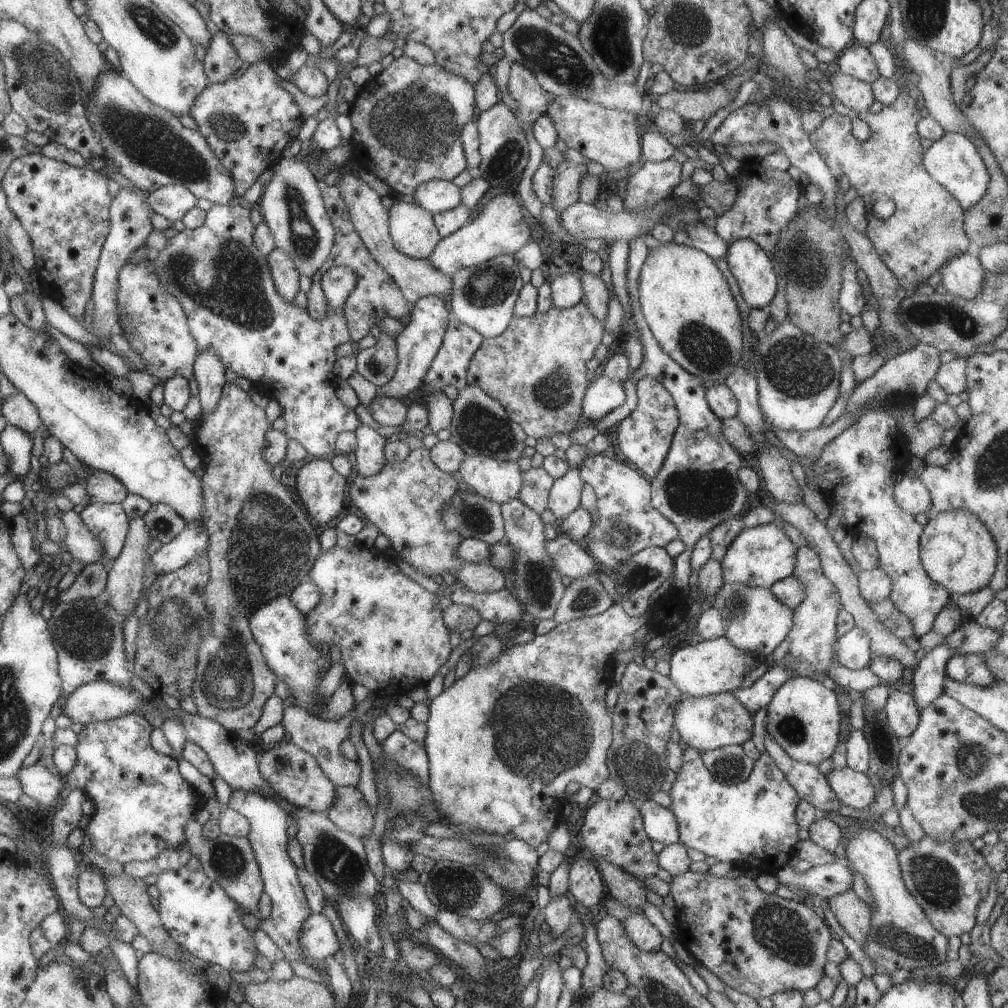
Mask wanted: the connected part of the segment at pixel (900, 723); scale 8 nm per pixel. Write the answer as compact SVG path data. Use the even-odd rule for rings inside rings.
M894 689L889 694L885 711L890 728L903 743L916 730L920 720L915 698L912 694Z

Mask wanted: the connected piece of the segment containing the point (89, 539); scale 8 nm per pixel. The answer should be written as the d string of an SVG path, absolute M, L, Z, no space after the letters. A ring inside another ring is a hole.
M71 509L70 511L60 511L60 520L63 520L67 528L67 537L65 538L65 550L68 550L73 556L73 560L87 565L88 563L102 562L101 546L99 541L87 529L81 516Z

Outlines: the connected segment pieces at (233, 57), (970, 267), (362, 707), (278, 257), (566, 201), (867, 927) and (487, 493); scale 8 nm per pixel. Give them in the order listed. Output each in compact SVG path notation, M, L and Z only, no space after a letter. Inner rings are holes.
M216 33L211 38L210 46L204 59L203 67L210 84L221 83L230 79L244 61L237 55L226 33Z
M969 253L949 260L940 270L947 292L971 301L984 288L985 268L981 260Z
M370 693L364 701L354 705L343 718L336 721L321 720L320 716L313 715L296 704L283 710L281 725L290 734L291 741L302 750L312 754L318 761L320 768L336 786L357 787L360 782L360 763L346 758L341 751L341 744L349 738L350 724L354 720L364 720L365 714L373 705L372 697L375 695Z
M274 249L268 256L271 273L280 296L288 302L294 301L299 289L301 276L294 261L289 258L289 254L282 249Z
M568 147L563 156L564 159L558 163L553 178L552 206L558 212L579 201L580 180L586 176L586 165L591 162L591 159L575 148Z
M852 888L829 898L828 902L844 930L862 946L871 931L871 906Z
M467 455L459 471L474 493L499 505L514 500L523 485L523 471L516 461Z

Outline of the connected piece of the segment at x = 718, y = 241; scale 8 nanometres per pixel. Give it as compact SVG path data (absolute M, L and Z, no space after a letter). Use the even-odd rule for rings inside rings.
M702 222L696 226L675 230L672 242L704 251L714 260L725 257L729 247L729 244L717 235L715 229L706 227Z

